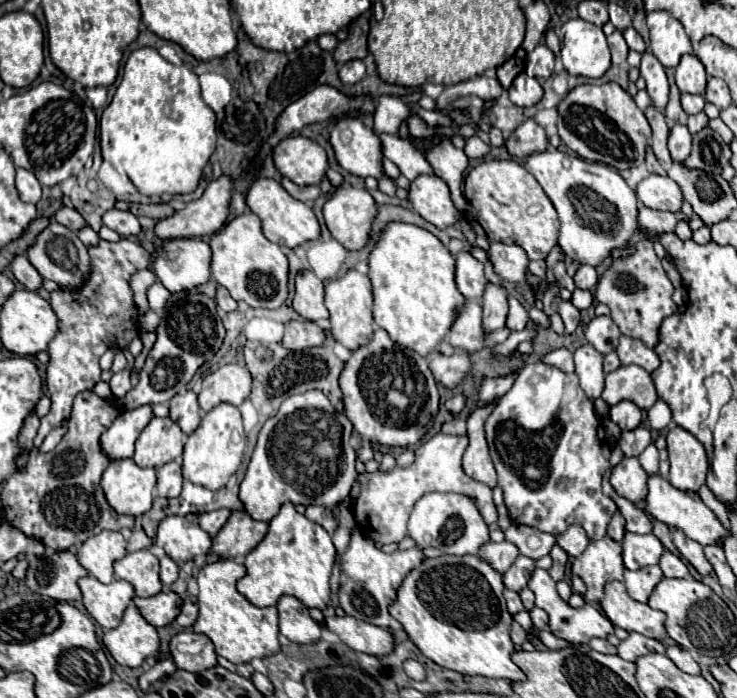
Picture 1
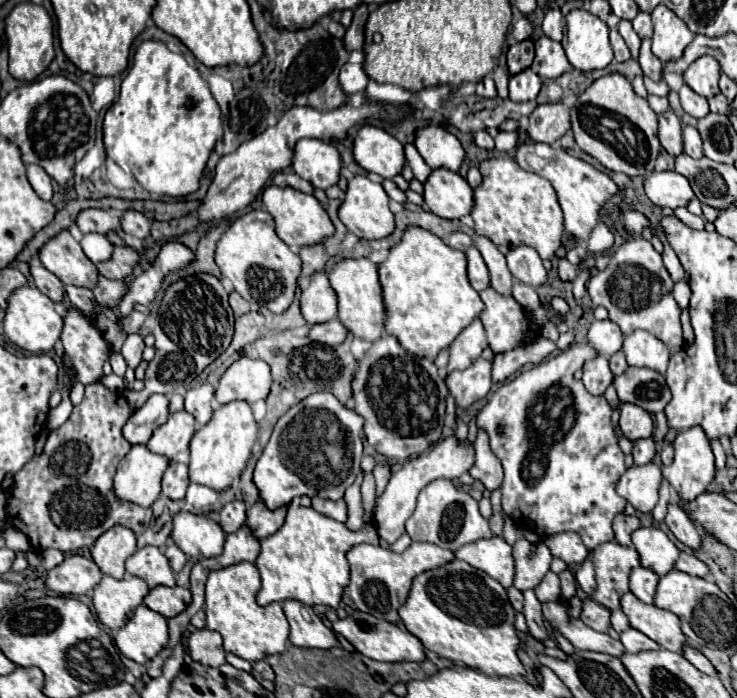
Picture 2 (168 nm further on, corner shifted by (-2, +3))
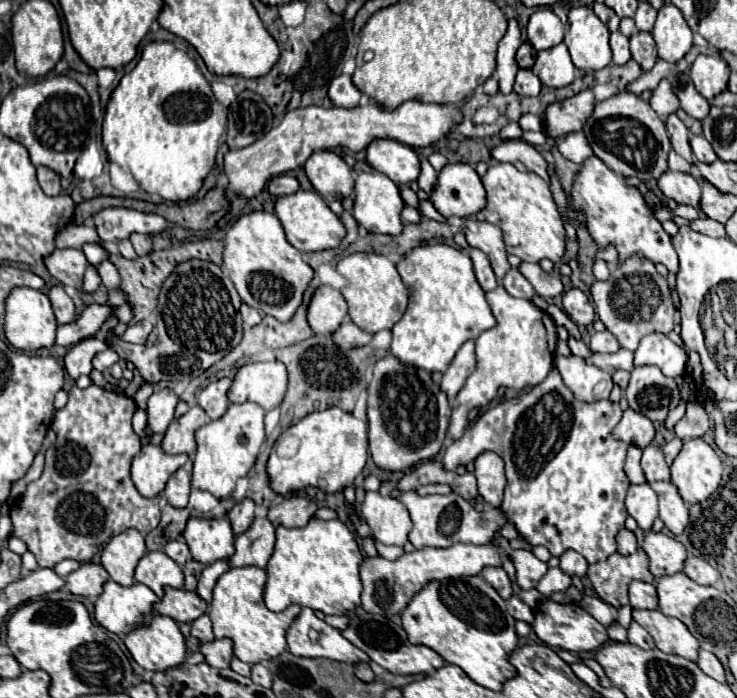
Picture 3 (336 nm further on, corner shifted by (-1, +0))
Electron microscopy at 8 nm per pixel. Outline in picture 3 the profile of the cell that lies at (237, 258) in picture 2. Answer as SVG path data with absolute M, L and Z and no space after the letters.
M253 211L239 217L225 235L223 271L231 277L243 303L277 321L289 321L297 311L303 291L313 279L313 269L303 259L303 253L287 243L281 221L273 213Z

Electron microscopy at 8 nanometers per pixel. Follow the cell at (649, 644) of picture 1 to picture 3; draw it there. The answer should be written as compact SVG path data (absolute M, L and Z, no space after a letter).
M637 623L629 625L629 643L637 645L641 649L655 649L655 643L653 643L651 635L641 625L637 625Z

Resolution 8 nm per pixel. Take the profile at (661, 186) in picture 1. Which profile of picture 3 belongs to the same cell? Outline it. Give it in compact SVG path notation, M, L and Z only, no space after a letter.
M665 171L657 179L657 187L667 199L673 199L677 205L693 205L693 207L699 205L701 185L689 173L669 173L669 171Z

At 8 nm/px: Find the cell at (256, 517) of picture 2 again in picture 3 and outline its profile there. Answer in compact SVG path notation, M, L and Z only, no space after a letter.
M295 495L289 499L275 499L269 507L267 519L275 527L279 527L279 525L283 525L283 527L305 527L315 511L317 511L315 501L301 497L301 495Z

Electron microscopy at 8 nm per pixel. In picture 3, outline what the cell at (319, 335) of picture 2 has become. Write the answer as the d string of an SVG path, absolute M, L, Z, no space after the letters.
M345 319L337 331L331 333L331 341L341 349L353 349L367 345L371 341L371 333L361 331L351 319Z

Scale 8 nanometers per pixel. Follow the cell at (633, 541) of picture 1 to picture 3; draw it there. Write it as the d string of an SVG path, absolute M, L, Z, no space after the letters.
M649 531L645 535L645 541L641 547L649 555L649 571L653 573L655 579L659 579L663 575L679 573L683 569L687 551L679 541L667 537L663 533Z

